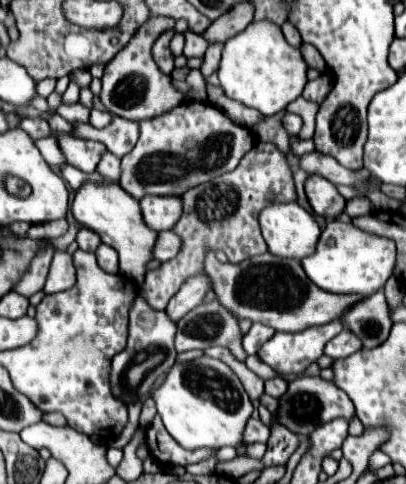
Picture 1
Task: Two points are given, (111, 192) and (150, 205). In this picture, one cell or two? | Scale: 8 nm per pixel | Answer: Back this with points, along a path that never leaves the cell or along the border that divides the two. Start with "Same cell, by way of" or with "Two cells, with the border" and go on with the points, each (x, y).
Two cells, with the border (140, 201), (141, 214), (144, 223), (149, 228), (151, 228), (152, 231), (158, 233)

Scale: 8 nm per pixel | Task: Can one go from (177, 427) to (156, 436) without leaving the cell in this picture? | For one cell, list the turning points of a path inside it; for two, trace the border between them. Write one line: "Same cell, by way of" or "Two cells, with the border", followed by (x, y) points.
Two cells, with the border (157, 415), (160, 416), (168, 435), (171, 435), (172, 439), (175, 439), (176, 443), (179, 443), (183, 448), (187, 450), (212, 448), (217, 451)

